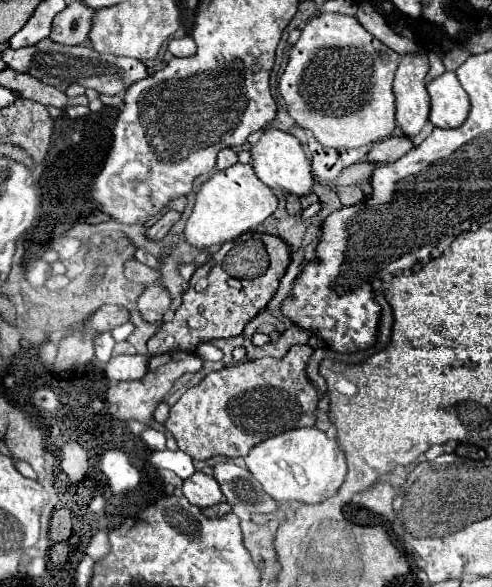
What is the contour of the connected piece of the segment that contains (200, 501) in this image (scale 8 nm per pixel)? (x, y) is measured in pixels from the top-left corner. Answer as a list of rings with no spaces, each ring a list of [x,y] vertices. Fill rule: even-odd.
[[[195,472],[191,478],[187,478],[183,482],[183,496],[199,508],[215,506],[223,500],[217,480],[213,476],[203,474],[203,472]]]

